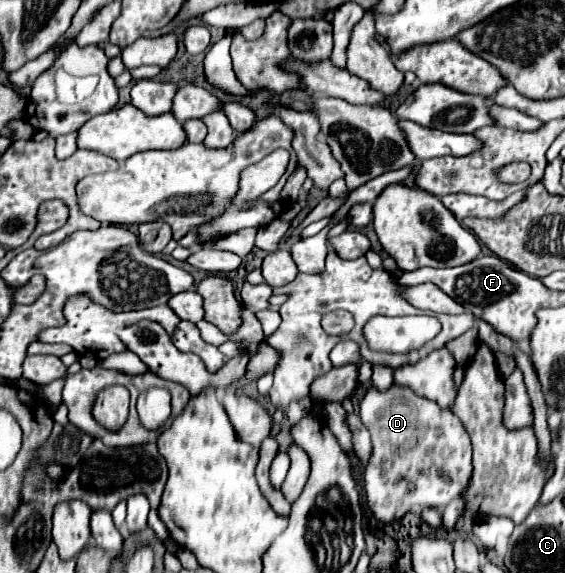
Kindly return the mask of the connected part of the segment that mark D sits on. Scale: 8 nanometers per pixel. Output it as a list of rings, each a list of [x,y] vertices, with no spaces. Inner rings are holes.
[[[393,385],[385,393],[379,393],[375,387],[371,387],[361,401],[361,421],[371,433],[371,455],[363,473],[365,499],[377,521],[389,525],[407,513],[417,513],[425,507],[445,509],[449,501],[463,497],[463,491],[471,483],[473,475],[471,441],[461,419],[451,409],[441,409],[437,403],[417,397],[405,387]]]

